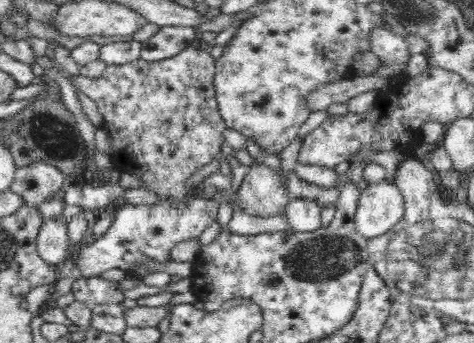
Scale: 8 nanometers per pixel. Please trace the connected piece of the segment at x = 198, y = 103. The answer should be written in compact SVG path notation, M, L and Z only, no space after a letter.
M189 46L189 48L185 48L185 50L182 50L175 56L166 58L166 60L160 62L149 63L143 60L143 58L139 58L137 61L125 65L107 65L106 70L98 78L85 77L80 74L73 78L73 84L75 84L75 87L79 88L81 92L84 92L87 96L89 96L89 98L92 98L96 102L100 114L104 117L104 121L101 126L110 138L110 144L113 149L110 156L114 172L127 172L135 176L139 176L146 185L145 189L149 189L151 193L155 193L161 198L168 198L168 200L177 201L179 197L183 197L187 194L191 189L193 189L188 182L191 175L195 172L195 170L200 169L202 166L205 166L205 164L209 164L209 162L215 158L215 155L219 154L223 144L226 144L223 138L223 130L225 130L226 124L218 109L216 90L214 87L216 60L209 54L210 50L201 51Z

